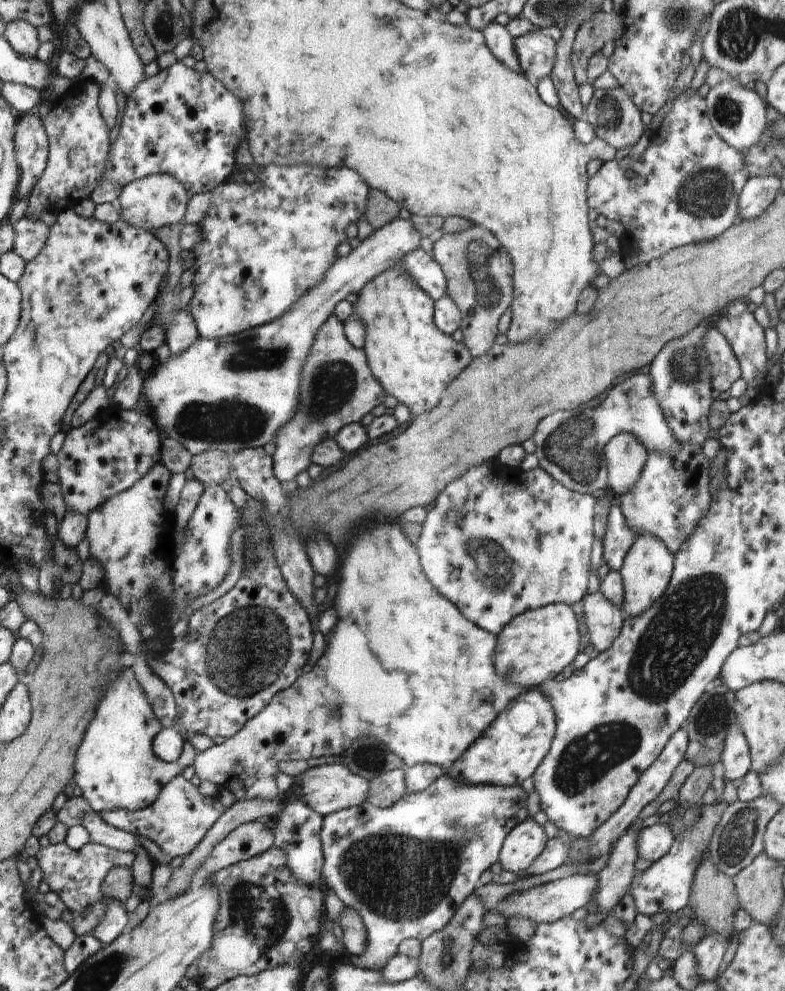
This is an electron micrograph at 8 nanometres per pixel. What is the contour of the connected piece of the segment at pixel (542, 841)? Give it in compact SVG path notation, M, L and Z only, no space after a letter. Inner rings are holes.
M527 816L526 820L517 824L504 839L499 854L501 867L520 874L534 862L548 841L543 827Z

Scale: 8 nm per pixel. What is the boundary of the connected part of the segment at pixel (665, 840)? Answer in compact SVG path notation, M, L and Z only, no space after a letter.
M669 823L642 827L636 837L637 853L648 862L656 862L670 850L674 839Z

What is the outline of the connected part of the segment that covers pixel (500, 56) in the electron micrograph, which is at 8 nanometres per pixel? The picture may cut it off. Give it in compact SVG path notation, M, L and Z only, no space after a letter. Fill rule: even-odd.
M490 23L483 31L486 46L490 52L510 70L525 75L521 70L521 66L515 53L513 38L510 36L508 29L496 23Z

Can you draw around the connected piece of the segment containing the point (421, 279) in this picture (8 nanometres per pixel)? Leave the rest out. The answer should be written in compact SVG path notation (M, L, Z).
M422 248L407 254L396 267L404 269L433 301L446 295L447 280L442 268Z

